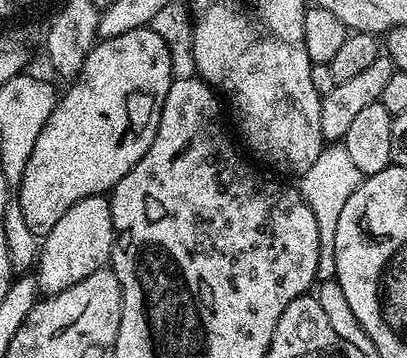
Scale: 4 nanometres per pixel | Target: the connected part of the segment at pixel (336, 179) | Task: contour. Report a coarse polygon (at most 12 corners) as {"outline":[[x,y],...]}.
{"outline":[[343,143],[298,182],[318,225],[319,283],[335,279],[334,237],[363,180]]}

